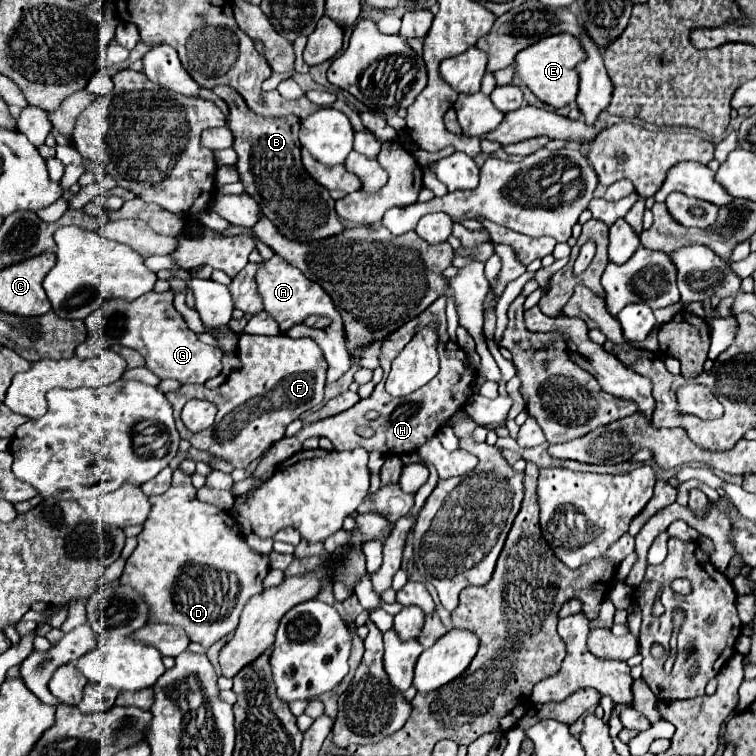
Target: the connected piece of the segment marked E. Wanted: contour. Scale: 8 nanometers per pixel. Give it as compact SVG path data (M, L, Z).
M559 34L559 36L543 38L543 40L531 44L531 48L525 48L523 52L519 52L519 56L515 58L515 70L517 70L519 78L523 80L523 84L543 104L549 104L553 108L563 108L563 106L571 104L577 96L579 74L577 74L575 66L581 60L585 60L585 50L583 50L581 42L575 36Z

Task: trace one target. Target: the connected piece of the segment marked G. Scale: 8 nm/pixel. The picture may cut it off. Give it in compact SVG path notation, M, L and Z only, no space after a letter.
M171 290L163 294L147 292L135 302L129 302L125 298L109 298L97 312L85 318L85 324L87 340L79 344L75 352L79 358L91 358L99 354L99 350L107 350L113 344L121 344L137 350L145 358L147 368L157 378L173 378L181 384L205 384L209 378L215 378L223 368L223 350L199 342L197 334L187 328L183 316L175 310Z

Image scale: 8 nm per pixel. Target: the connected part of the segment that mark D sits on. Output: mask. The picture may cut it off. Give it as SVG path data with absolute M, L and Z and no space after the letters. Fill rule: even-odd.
M177 468L173 472L171 488L161 496L149 498L151 514L143 532L137 536L137 548L127 558L121 584L131 584L137 592L147 596L147 604L151 604L151 622L181 626L191 642L199 642L209 648L237 628L247 600L263 590L263 580L269 572L269 556L263 556L247 546L235 516L215 508L213 504L199 502L195 492L191 476Z

